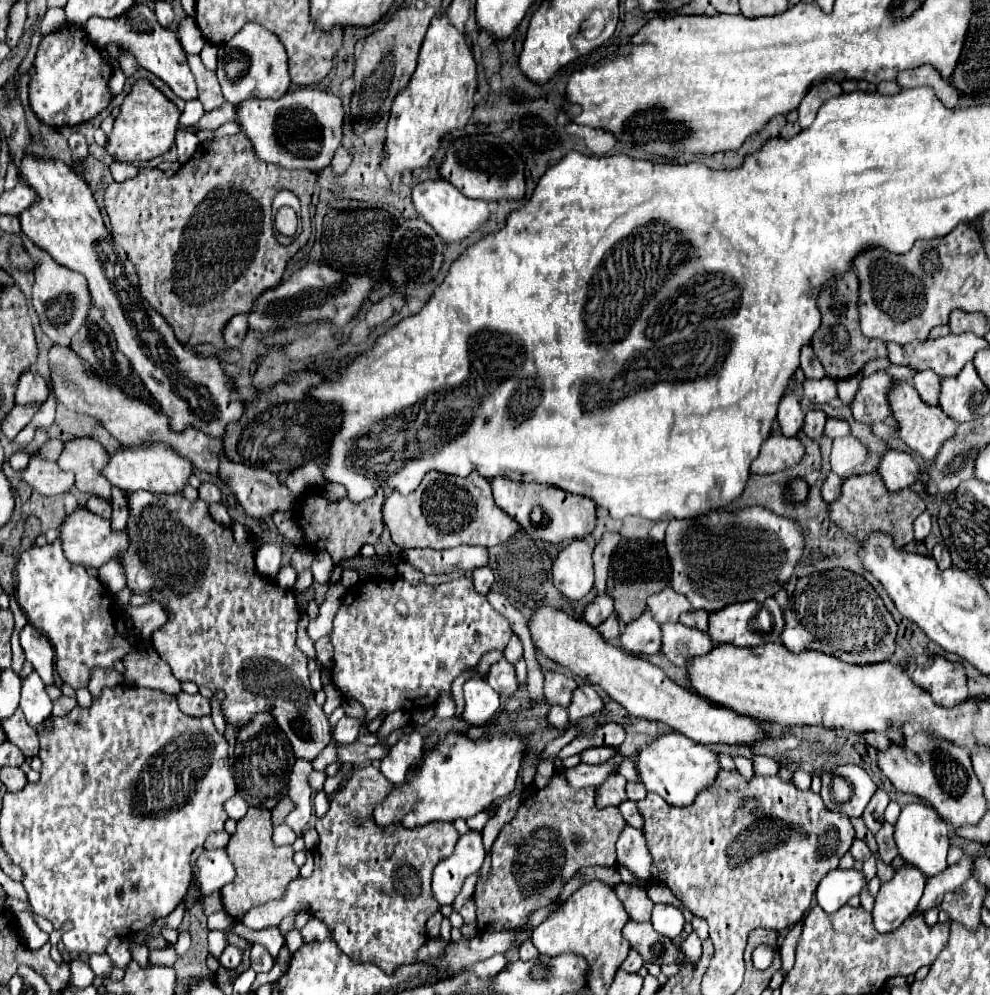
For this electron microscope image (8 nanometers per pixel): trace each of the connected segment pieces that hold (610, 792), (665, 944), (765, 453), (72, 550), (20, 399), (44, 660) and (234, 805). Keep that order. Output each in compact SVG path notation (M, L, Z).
M614 776L608 778L598 790L596 790L596 806L606 808L606 806L620 806L626 802L626 780L624 776Z
M630 920L624 926L624 938L644 958L644 962L654 962L658 966L684 962L684 954L672 942L672 938L656 932L650 922L632 922Z
M772 434L756 460L752 464L754 474L776 474L780 470L792 468L798 462L802 462L806 456L806 448L798 438L786 438L782 434Z
M80 508L74 514L66 516L66 520L62 522L62 544L64 544L64 554L72 564L84 568L100 568L110 560L120 560L122 552L128 550L128 532L112 530L110 520L96 516L86 508Z
M24 372L20 376L18 388L16 388L16 404L32 404L32 402L44 402L48 398L48 386L46 380L36 372Z
M26 624L20 632L20 644L24 648L26 660L34 666L38 676L46 686L54 684L54 648L46 636L42 636L36 628Z
M236 794L234 798L230 798L230 800L224 804L224 808L226 808L226 812L228 812L228 816L230 816L232 820L240 820L240 818L246 814L248 804L246 804L246 800L244 800L240 794Z

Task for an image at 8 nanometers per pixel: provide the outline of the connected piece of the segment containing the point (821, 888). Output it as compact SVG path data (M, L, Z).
M854 868L850 870L832 870L828 872L816 890L816 900L822 910L836 912L852 896L860 896L866 886L866 876Z

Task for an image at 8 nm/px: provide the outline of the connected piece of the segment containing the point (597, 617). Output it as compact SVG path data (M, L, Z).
M604 594L604 596L598 596L584 612L584 622L588 622L590 626L600 626L610 614L614 614L614 600Z

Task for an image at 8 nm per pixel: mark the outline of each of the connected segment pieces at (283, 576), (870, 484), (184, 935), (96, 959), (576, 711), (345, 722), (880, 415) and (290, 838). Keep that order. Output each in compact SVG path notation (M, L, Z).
M292 566L282 568L278 572L276 580L278 580L278 586L282 586L284 590L294 590L294 584L296 584L296 572L294 572L294 568Z
M864 474L844 480L840 498L830 504L830 520L856 536L856 540L862 540L872 530L882 530L892 534L898 548L904 548L910 540L914 540L914 520L924 510L924 500L914 490L890 492L878 474Z
M179 929L179 936L178 940L175 944L175 949L178 956L183 955L186 953L188 948L190 947L190 935L187 929Z
M92 954L90 956L90 968L94 970L96 976L110 976L112 962L106 954Z
M578 686L576 692L572 694L572 704L568 708L568 720L576 722L578 718L600 714L604 710L602 698L596 694L592 686Z
M340 718L340 722L334 726L334 732L332 732L334 740L340 742L340 744L352 744L358 736L358 720L356 718Z
M876 372L872 376L862 378L860 390L852 402L852 414L858 422L872 424L878 420L886 420L890 416L888 394L894 388L894 378L886 372Z
M280 824L274 828L274 844L282 846L282 844L294 844L296 834L288 824Z

